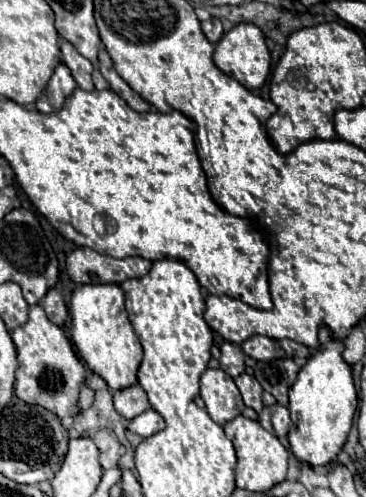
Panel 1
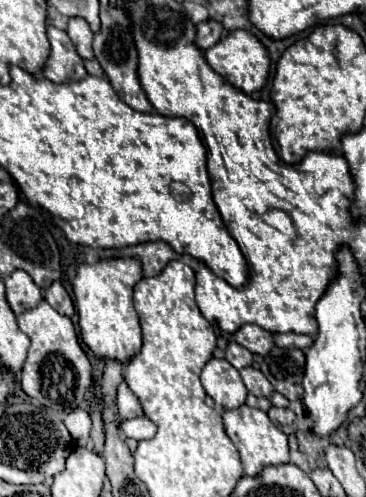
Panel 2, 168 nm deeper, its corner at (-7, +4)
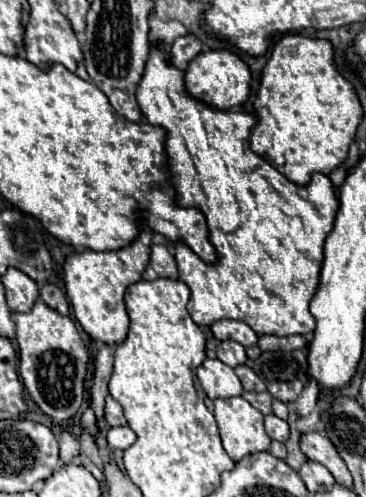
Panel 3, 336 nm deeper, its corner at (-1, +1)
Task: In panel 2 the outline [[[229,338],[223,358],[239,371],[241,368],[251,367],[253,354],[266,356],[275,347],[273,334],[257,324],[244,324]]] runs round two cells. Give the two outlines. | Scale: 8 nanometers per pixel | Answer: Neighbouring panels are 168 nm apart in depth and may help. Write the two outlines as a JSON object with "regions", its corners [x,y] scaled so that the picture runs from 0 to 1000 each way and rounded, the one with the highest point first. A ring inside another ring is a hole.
{"regions":[[[[667,652],[626,678],[631,686],[678,702],[683,710],[727,716],[751,698],[746,672],[702,652]]],[[[626,686],[623,698],[609,708],[609,720],[623,724],[639,740],[658,744],[658,740],[686,738],[691,732],[691,710],[683,710],[667,696],[656,696],[648,688]]]]}

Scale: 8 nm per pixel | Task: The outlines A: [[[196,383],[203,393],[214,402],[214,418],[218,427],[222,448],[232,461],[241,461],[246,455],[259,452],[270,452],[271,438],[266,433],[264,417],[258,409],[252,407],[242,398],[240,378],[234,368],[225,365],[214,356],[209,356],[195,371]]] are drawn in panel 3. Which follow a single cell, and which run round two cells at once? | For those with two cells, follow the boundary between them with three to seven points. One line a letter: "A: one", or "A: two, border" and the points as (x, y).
A: two, border (240, 396), (216, 398), (213, 401)

